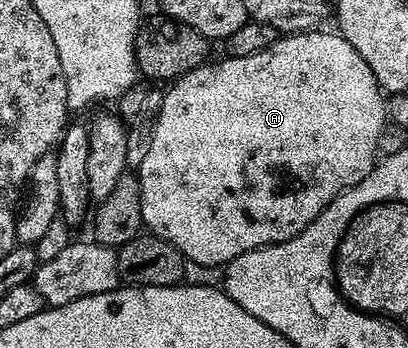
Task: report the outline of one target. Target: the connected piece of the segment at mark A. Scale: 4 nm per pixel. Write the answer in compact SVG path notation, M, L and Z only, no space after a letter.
M309 31L281 36L270 47L245 57L225 56L224 61L205 63L183 73L167 86L152 129L150 148L146 159L138 170L140 179L140 206L142 207L143 228L151 236L160 237L170 243L189 262L196 265L220 265L227 267L238 255L246 251L261 249L267 245L277 245L302 232L340 194L343 189L354 187L372 170L378 160L376 144L379 133L386 122L386 97L380 84L374 79L366 59L350 47L345 37L324 31Z

